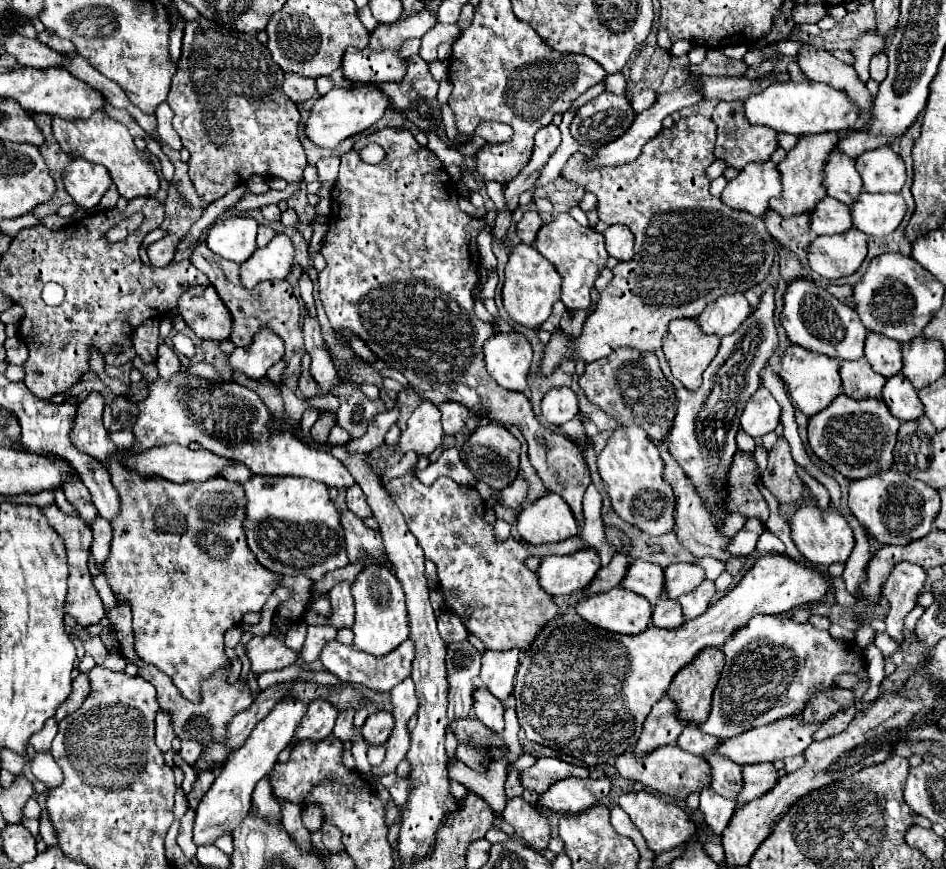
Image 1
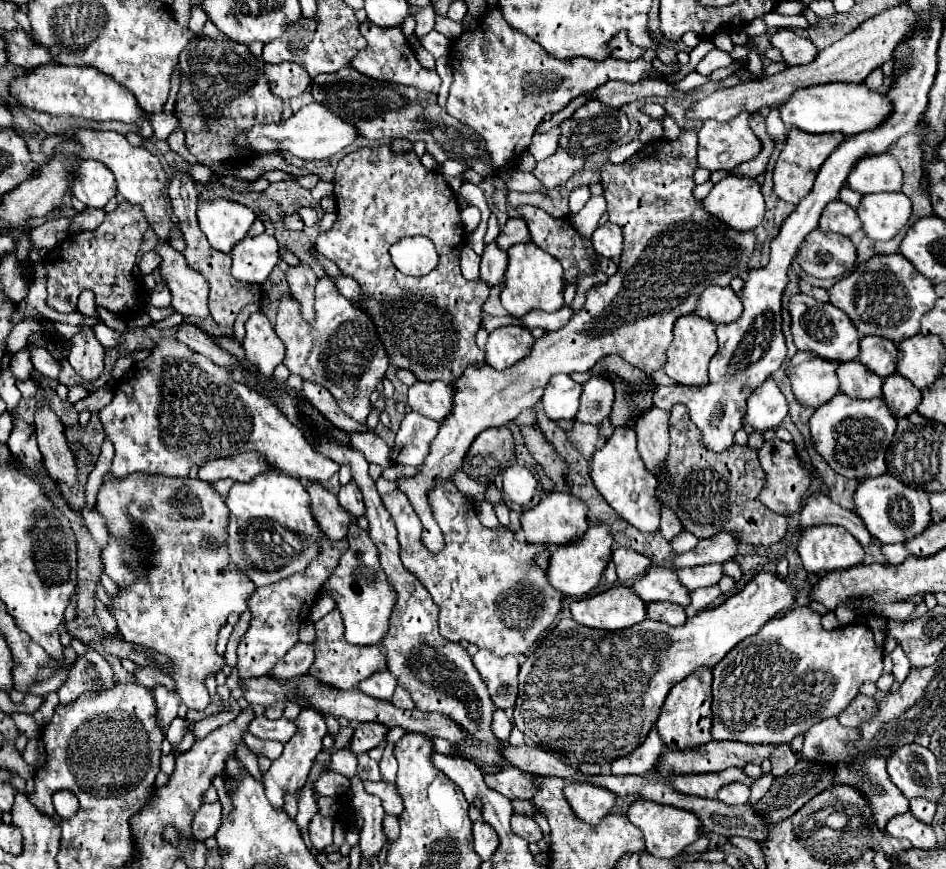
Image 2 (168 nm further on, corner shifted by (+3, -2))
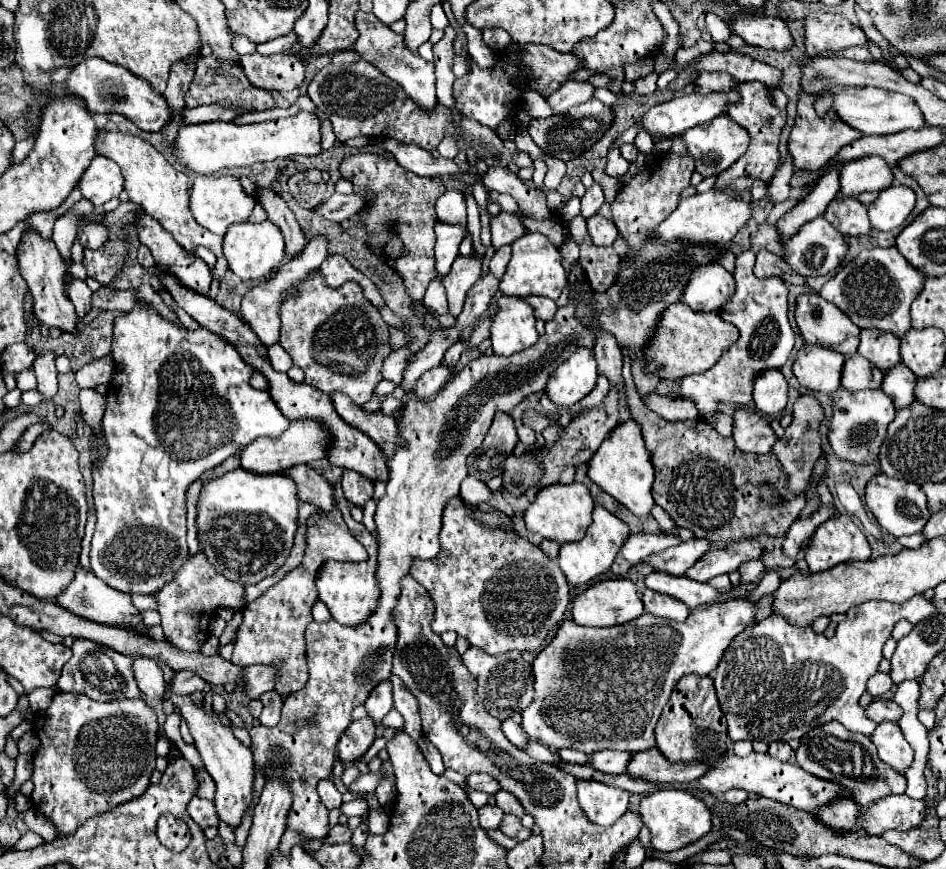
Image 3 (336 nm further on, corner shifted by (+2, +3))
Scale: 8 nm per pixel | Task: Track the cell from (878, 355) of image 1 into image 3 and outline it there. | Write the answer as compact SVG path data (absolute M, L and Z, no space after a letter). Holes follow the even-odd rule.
M863 329L857 353L863 355L873 365L877 365L881 371L887 371L901 361L899 339L893 333L881 329Z

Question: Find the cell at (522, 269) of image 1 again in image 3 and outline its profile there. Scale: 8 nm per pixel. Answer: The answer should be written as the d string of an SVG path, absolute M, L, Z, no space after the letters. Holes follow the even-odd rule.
M525 233L513 245L513 255L507 265L505 275L501 277L499 289L505 297L527 297L527 295L541 295L553 301L559 299L561 291L567 285L567 273L561 265L561 255L557 247L541 233Z

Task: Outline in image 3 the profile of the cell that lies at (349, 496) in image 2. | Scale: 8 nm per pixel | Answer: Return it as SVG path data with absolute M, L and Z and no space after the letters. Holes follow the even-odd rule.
M343 471L343 491L345 499L357 507L363 507L367 499L373 497L373 481L355 471Z

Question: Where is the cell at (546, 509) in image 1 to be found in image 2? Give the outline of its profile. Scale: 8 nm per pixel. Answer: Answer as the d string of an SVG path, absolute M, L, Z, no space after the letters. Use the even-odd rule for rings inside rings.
M568 492L544 494L542 500L534 508L530 508L522 514L522 530L526 534L526 542L556 544L556 546L570 544L570 542L582 538L582 534L588 530L586 512L588 512L588 506L582 504L582 500L576 498L574 494L568 494Z

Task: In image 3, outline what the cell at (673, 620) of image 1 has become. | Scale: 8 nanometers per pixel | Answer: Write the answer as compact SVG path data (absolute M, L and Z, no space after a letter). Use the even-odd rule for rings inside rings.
M645 589L643 593L643 605L647 613L673 619L673 621L685 621L689 617L689 609L675 597L667 597L663 593L655 593Z

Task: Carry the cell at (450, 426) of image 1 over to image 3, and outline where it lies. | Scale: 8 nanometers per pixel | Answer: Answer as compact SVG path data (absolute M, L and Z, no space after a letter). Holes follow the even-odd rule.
M445 367L429 369L427 373L423 373L423 377L417 379L417 383L413 387L413 395L419 399L427 399L427 397L439 393L449 377L451 377L451 371Z

